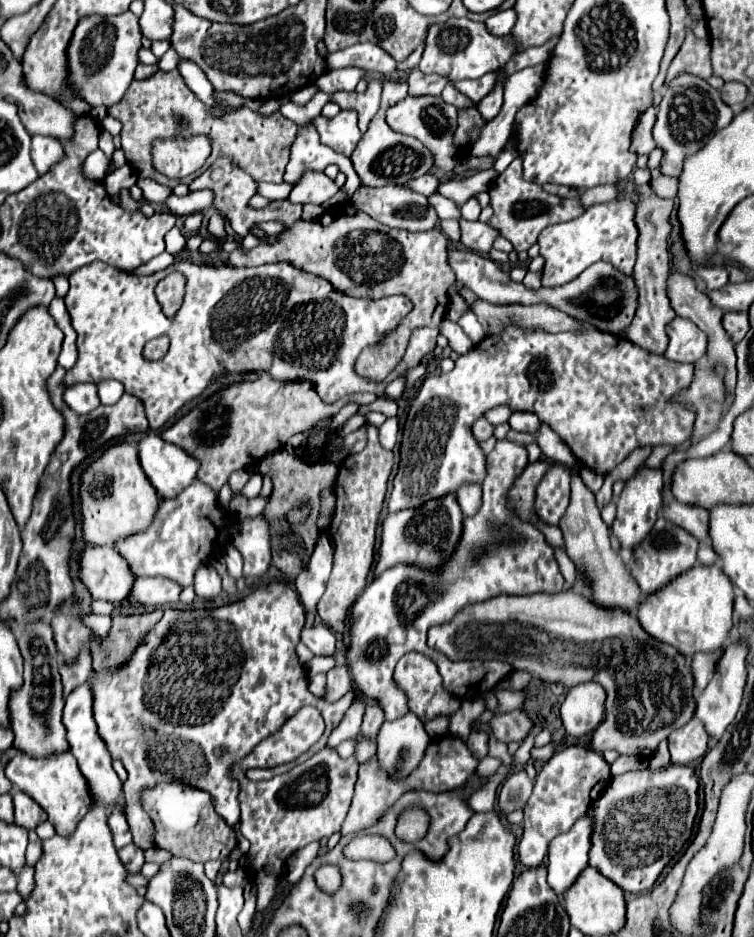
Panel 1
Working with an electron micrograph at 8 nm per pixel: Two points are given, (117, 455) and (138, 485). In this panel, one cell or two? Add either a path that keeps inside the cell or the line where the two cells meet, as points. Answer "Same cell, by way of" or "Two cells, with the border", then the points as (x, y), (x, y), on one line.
Same cell, by way of (138, 483)

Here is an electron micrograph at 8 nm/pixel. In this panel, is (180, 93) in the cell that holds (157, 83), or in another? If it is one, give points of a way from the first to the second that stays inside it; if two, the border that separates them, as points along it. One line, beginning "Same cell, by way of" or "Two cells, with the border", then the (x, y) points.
Same cell, by way of (168, 90)

